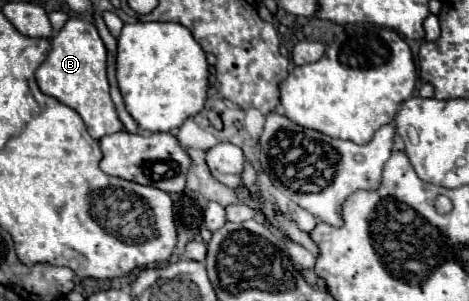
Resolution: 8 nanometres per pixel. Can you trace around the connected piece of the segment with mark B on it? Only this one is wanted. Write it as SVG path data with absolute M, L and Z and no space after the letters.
M74 16L52 38L52 50L50 50L48 58L36 70L36 82L38 82L40 90L48 96L58 98L66 106L74 108L82 116L90 136L96 140L100 140L106 134L120 132L124 128L124 124L118 118L116 106L110 98L106 62L108 62L108 50L100 38L96 26L90 20Z

